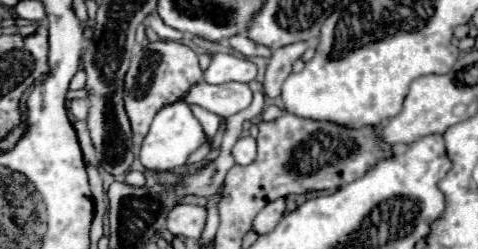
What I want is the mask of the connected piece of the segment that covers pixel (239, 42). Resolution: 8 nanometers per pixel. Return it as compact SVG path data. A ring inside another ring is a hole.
M233 36L229 42L231 42L231 46L233 46L237 52L241 52L241 54L247 56L247 58L253 58L253 56L265 56L265 58L269 58L269 56L271 56L271 50L269 50L267 46L255 44L255 42L249 40L247 36Z

